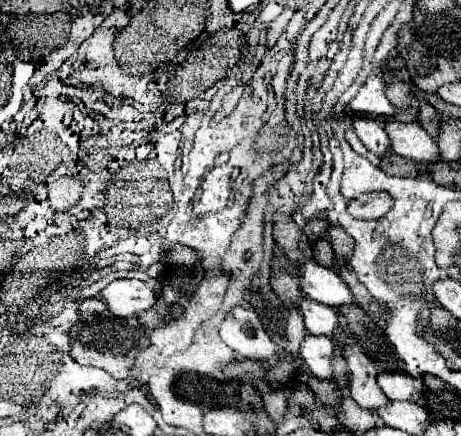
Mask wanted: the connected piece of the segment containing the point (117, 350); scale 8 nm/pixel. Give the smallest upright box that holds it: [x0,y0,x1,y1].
[70,298,148,380]

